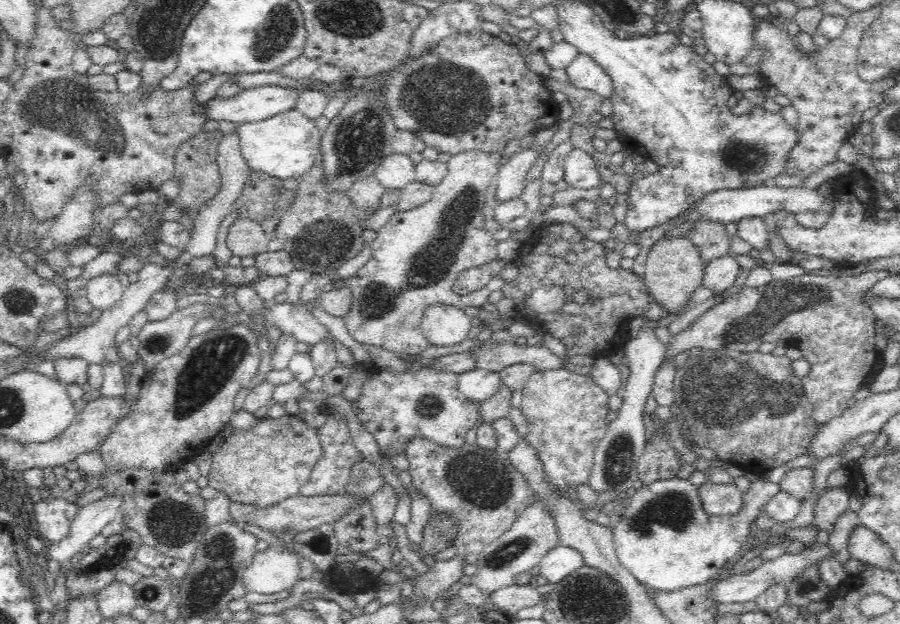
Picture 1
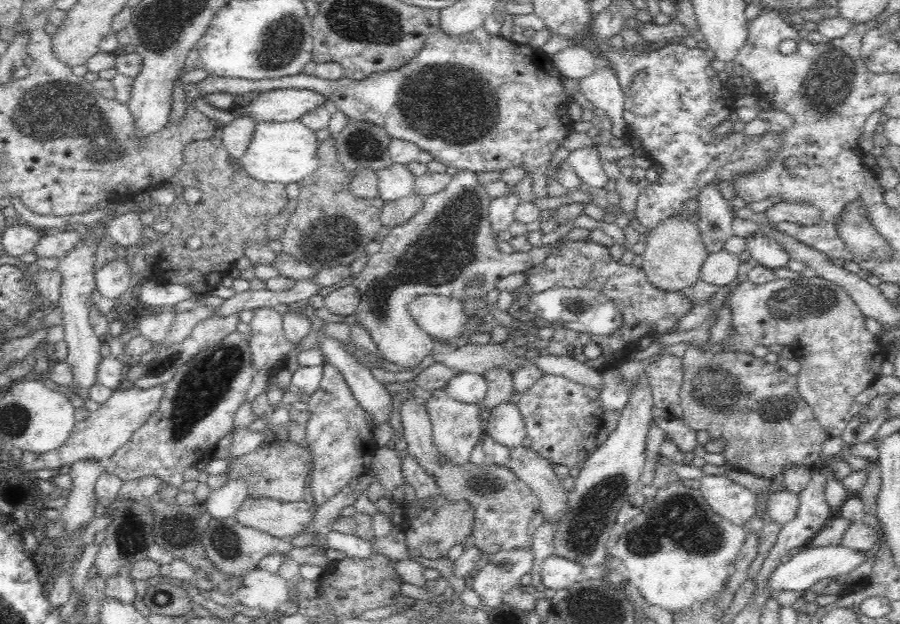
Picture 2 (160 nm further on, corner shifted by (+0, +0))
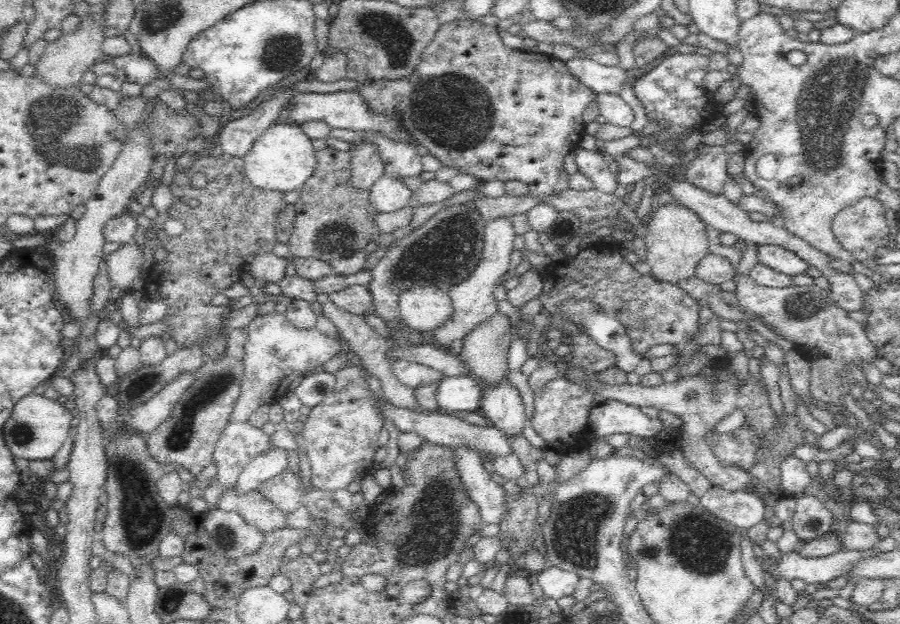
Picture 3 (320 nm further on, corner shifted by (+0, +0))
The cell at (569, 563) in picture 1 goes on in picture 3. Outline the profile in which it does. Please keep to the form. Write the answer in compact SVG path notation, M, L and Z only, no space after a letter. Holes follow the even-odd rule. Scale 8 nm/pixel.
M548 567L548 570L536 576L535 582L542 587L546 598L558 602L562 598L573 597L579 586L579 580L580 578L574 573L557 567Z

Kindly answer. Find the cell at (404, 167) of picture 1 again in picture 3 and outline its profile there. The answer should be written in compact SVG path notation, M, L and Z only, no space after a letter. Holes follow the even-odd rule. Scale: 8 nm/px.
M382 175L372 188L369 188L369 202L376 214L394 214L409 207L412 196L401 180Z

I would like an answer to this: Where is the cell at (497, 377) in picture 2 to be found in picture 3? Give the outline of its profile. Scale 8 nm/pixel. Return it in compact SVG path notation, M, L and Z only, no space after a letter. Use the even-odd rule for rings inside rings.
M498 310L492 316L488 316L488 319L482 320L464 338L465 343L460 358L464 361L466 369L469 370L468 374L476 378L482 386L483 384L496 384L498 380L506 378L508 374L507 359L512 336L512 333L510 333L512 329L511 322L508 314L501 313Z

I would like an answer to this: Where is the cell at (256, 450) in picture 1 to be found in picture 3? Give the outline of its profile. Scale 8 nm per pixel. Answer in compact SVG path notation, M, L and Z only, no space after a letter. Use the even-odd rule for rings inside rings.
M286 469L271 479L261 482L257 489L287 516L301 506L301 484L301 479Z

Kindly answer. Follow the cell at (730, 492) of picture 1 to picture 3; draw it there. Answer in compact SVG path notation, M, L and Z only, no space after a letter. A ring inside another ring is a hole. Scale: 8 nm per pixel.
M718 487L708 489L700 499L700 507L720 520L747 530L766 519L765 502L749 490L728 493Z

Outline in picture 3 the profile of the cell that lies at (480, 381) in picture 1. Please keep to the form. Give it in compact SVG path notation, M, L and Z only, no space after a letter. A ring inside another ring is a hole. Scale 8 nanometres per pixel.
M469 374L444 377L436 388L436 402L446 412L479 412L483 386Z

